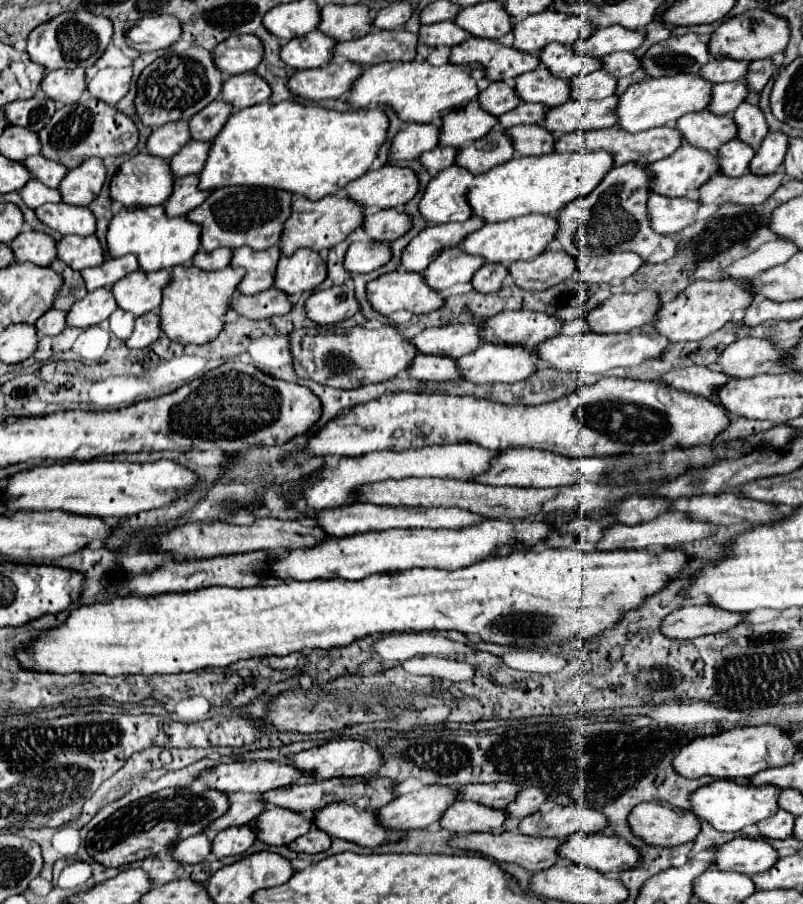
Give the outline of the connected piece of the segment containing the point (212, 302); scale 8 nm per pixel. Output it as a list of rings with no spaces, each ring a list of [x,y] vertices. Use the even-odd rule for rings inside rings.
[[[192,264],[172,268],[172,278],[164,286],[160,304],[160,328],[178,344],[206,344],[222,330],[222,316],[230,308],[230,296],[244,278],[240,268],[224,268],[218,272],[204,272]]]

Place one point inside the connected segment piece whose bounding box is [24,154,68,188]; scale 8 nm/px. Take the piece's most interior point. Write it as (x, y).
(50, 173)

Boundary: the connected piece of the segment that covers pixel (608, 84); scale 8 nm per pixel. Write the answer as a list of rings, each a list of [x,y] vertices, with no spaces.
[[[596,70],[584,76],[576,76],[570,82],[570,98],[574,100],[602,100],[616,90],[616,78],[606,70]]]

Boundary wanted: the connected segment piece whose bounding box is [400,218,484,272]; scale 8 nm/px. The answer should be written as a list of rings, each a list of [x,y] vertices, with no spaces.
[[[468,218],[468,222],[456,222],[456,224],[444,224],[444,226],[426,226],[420,234],[412,238],[412,242],[402,250],[400,266],[408,272],[422,272],[426,270],[428,262],[436,258],[446,248],[456,246],[464,234],[470,234],[476,230],[476,226],[482,226],[480,218]]]

